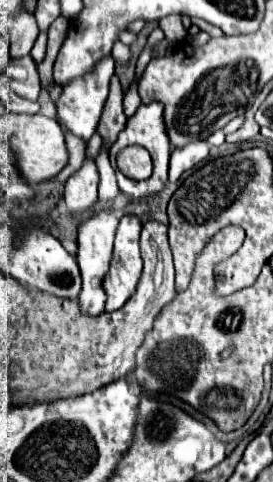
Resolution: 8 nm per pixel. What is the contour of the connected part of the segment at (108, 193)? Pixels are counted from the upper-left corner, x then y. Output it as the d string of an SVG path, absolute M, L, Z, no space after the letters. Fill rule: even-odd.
M105 150L99 152L95 164L97 164L99 176L101 176L101 182L99 182L99 200L105 202L105 204L109 204L109 202L113 202L113 200L117 198L117 194L119 194L119 186L117 186L115 170L113 170L113 166L111 166L109 156L105 154Z

